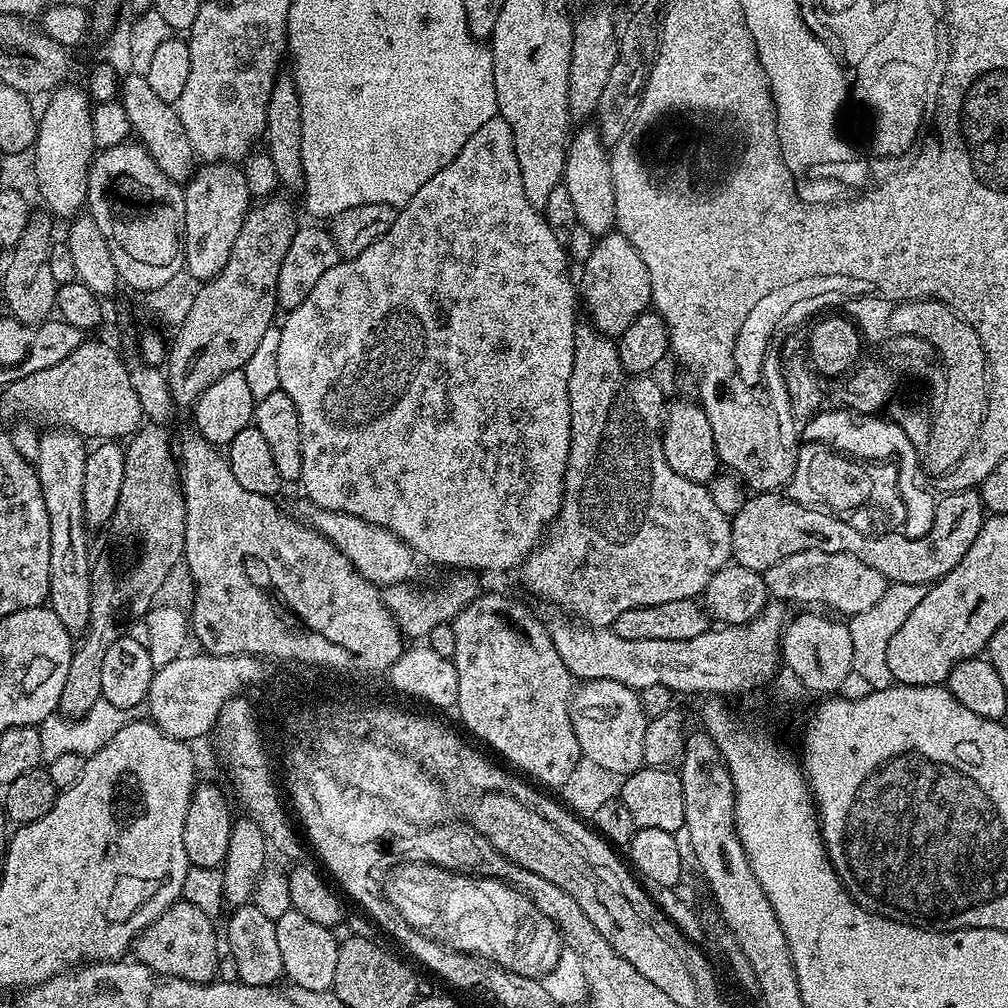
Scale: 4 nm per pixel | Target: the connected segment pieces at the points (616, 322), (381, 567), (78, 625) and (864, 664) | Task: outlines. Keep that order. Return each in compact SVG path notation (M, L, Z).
M619 231L599 237L592 247L590 258L583 261L580 298L588 307L587 319L596 325L603 336L618 338L642 313L649 311L651 284L649 271L634 246Z
M315 506L309 509L306 523L314 530L321 532L327 540L334 542L334 546L342 550L342 554L346 554L346 558L356 567L358 574L362 574L362 578L366 578L369 583L377 586L391 586L415 581L418 557L409 544L402 542L402 538L390 534L390 530L382 526L374 526L350 514Z
M65 428L54 429L40 436L39 454L34 463L50 521L50 590L47 601L67 632L73 638L80 638L88 628L92 597L92 558L88 556L88 527L84 521L82 502L88 448L84 446L85 439L76 432Z
M889 583L878 602L869 610L849 617L847 626L852 639L852 656L854 672L861 674L870 683L873 691L893 687L895 680L887 665L886 653L895 631L910 618L910 613L926 598L931 585L926 583Z

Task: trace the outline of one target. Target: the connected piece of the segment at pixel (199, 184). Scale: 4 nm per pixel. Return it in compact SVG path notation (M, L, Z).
M204 162L193 172L191 180L183 185L186 218L184 219L184 268L196 279L196 282L212 280L226 266L230 258L230 250L234 250L234 242L238 238L238 230L242 230L242 222L248 217L250 197L243 167L232 162Z

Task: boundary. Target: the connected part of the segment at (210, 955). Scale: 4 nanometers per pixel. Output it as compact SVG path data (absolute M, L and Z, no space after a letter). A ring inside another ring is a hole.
M186 899L170 905L157 920L142 930L134 945L135 959L154 970L159 976L173 976L195 984L206 984L217 979L222 944L216 941L213 917L207 916Z

